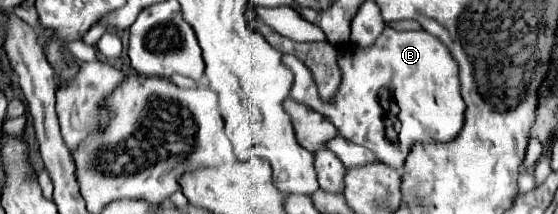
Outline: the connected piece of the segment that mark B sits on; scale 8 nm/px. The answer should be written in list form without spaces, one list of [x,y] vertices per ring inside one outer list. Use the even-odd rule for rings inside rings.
[[[386,27],[370,49],[338,49],[342,85],[332,103],[324,103],[318,97],[312,73],[302,61],[294,55],[284,55],[282,63],[294,73],[294,85],[290,89],[292,99],[324,113],[324,117],[336,125],[338,135],[370,149],[378,161],[394,169],[404,165],[414,141],[450,141],[464,125],[466,105],[460,97],[458,65],[448,47],[426,31],[394,31],[392,27]],[[386,89],[398,105],[396,117],[390,117],[380,101],[380,95]]]

